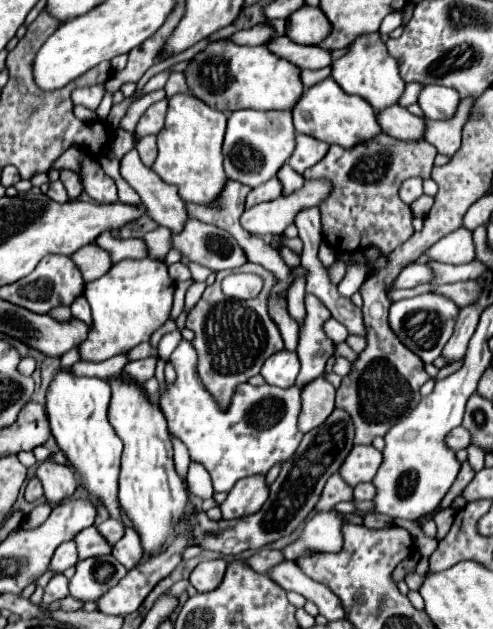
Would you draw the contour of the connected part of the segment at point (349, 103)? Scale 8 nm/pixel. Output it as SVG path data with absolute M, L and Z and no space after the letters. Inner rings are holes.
M330 76L320 80L312 88L304 90L300 100L294 104L292 114L294 114L296 132L308 134L308 136L318 138L326 144L338 144L342 148L352 148L352 146L366 142L382 132L376 122L374 108L368 106L364 98L346 94Z

